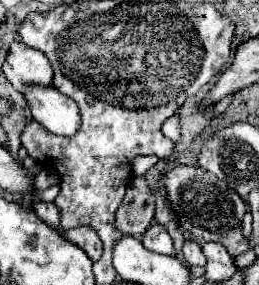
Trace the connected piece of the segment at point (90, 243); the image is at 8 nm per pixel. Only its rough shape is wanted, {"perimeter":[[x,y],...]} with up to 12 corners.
{"perimeter":[[75,227],[65,237],[77,243],[93,261],[103,245],[91,227]]}

